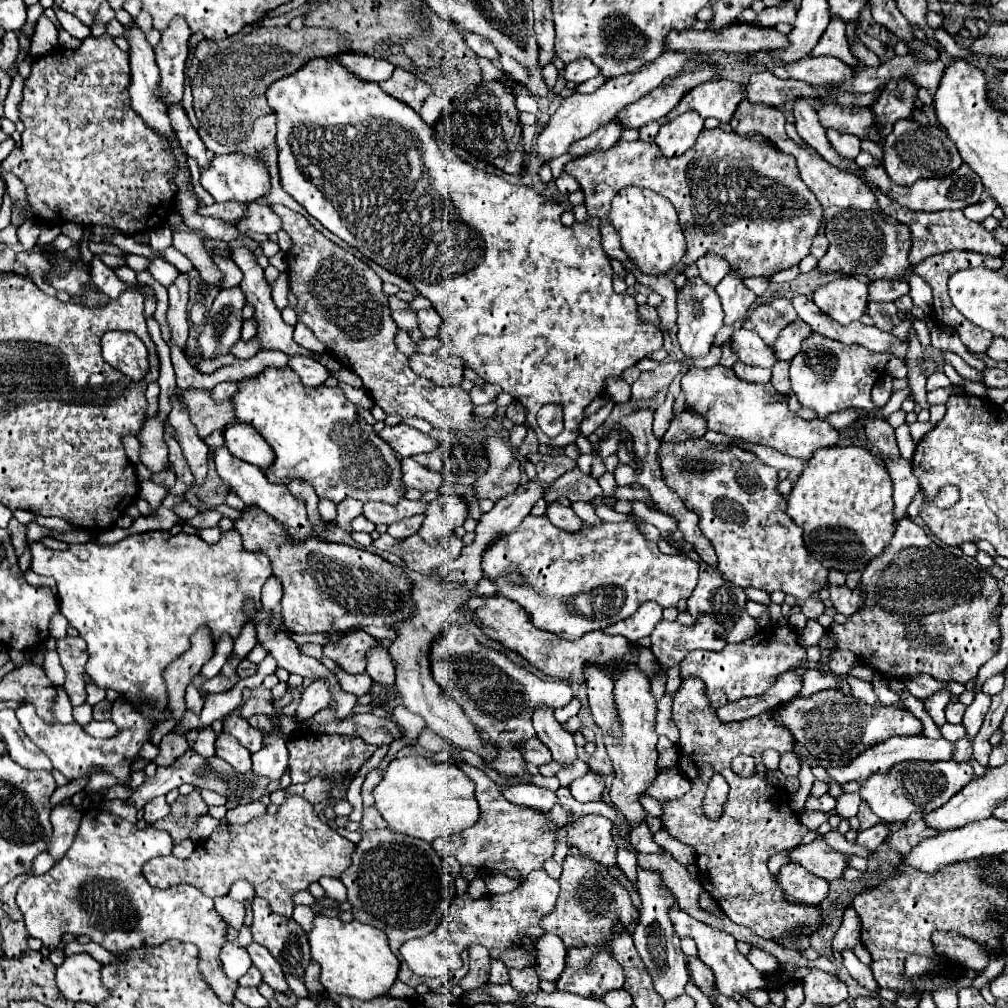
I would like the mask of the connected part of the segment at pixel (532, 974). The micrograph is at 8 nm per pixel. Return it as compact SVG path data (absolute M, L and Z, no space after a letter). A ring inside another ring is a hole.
M526 966L522 970L516 970L516 968L510 968L508 970L508 976L510 976L510 986L520 990L520 992L536 992L538 990L538 974L536 974L536 968L534 966Z

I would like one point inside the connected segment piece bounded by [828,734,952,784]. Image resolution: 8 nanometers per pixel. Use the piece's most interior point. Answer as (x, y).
(880, 759)

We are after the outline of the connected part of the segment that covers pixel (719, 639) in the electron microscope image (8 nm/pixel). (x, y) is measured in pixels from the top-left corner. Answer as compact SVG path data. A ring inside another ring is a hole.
M710 616L696 620L692 628L662 620L660 624L656 624L650 638L650 648L664 668L680 664L694 650L720 652L726 646L726 630L716 624L716 620L710 620Z

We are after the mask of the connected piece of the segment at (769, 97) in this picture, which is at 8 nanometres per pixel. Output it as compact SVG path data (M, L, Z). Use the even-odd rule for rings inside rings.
M770 70L752 74L746 86L746 98L750 102L762 102L776 108L782 108L788 100L794 100L798 96L818 98L818 92L808 88L808 84L802 80L782 80L778 76L772 76Z

